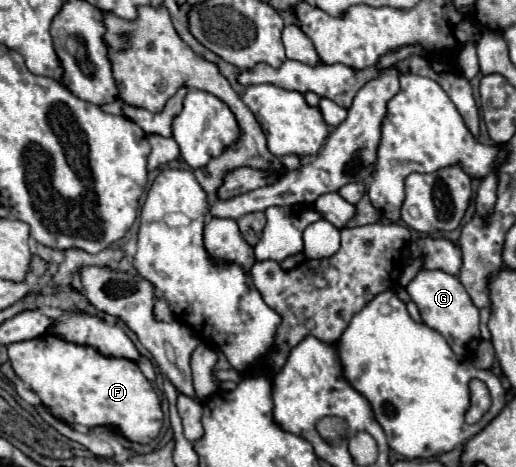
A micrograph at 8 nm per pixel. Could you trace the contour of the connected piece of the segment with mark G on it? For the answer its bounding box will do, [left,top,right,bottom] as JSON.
[406,270,480,356]

